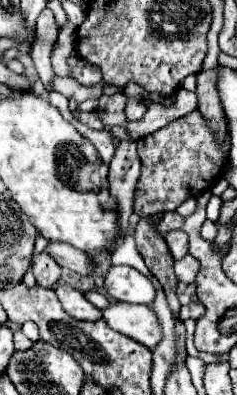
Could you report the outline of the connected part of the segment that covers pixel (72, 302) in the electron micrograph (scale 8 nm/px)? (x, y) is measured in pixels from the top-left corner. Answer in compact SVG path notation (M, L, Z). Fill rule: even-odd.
M57 285L55 287L55 293L57 293L63 309L71 317L77 317L81 321L97 321L97 319L103 317L101 309L97 309L95 305L91 305L87 301L87 297L79 289L75 289L71 285Z

